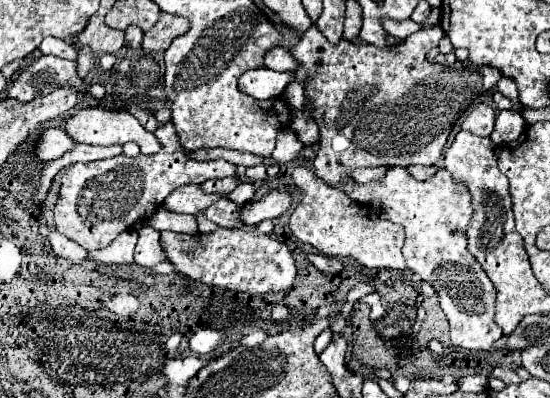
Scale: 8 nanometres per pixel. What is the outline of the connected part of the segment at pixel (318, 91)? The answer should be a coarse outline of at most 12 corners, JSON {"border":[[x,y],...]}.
{"border":[[316,27],[290,49],[314,173],[434,165],[500,71]]}

